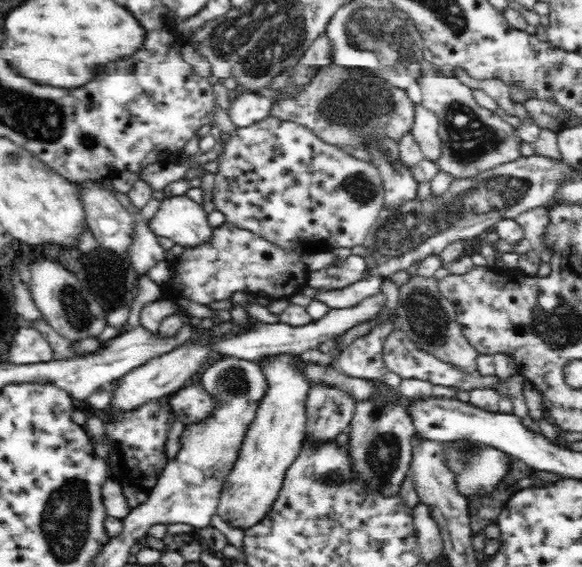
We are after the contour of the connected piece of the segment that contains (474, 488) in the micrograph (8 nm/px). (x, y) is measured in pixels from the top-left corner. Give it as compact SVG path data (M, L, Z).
M483 446L477 454L475 460L471 464L459 465L461 458L466 458L467 454L459 454L459 452L451 452L447 455L448 463L453 462L453 473L456 475L458 489L460 493L467 497L469 494L487 494L495 490L495 484L503 478L508 472L508 458L498 449Z

